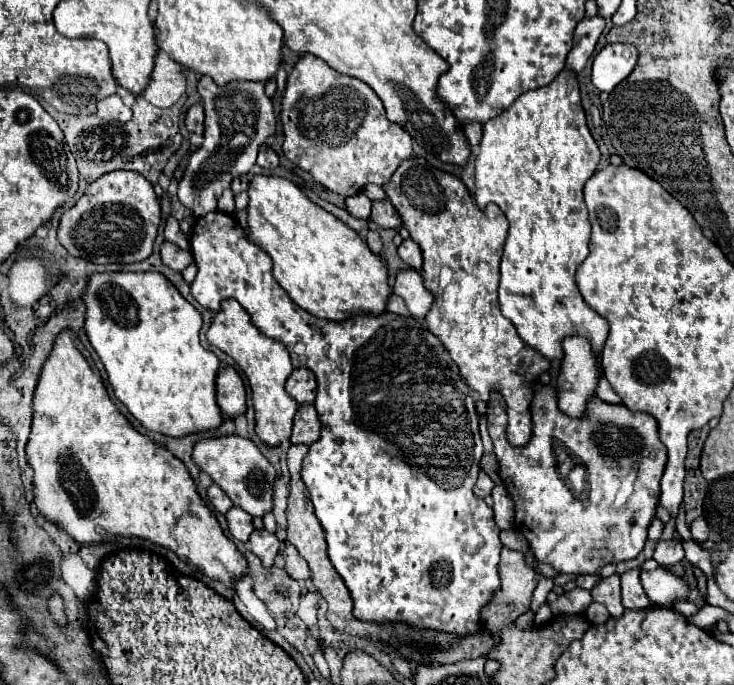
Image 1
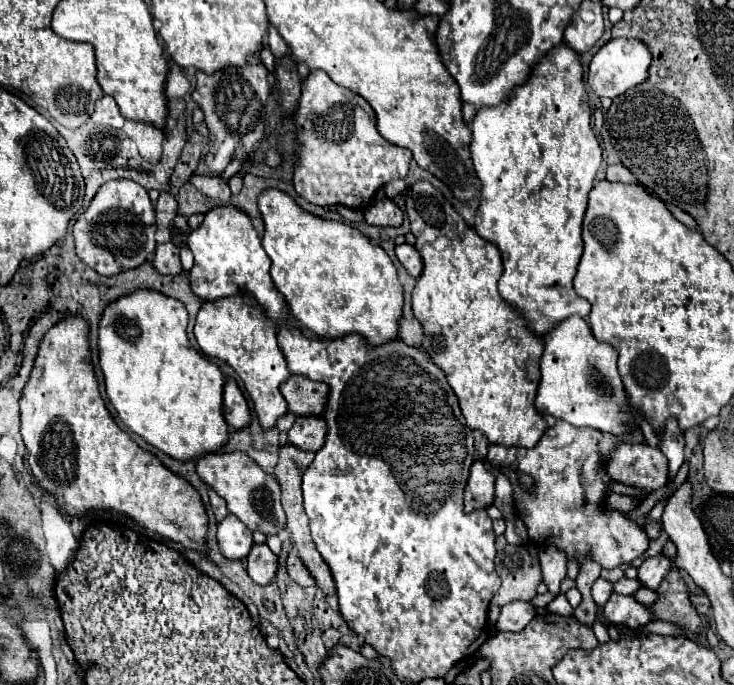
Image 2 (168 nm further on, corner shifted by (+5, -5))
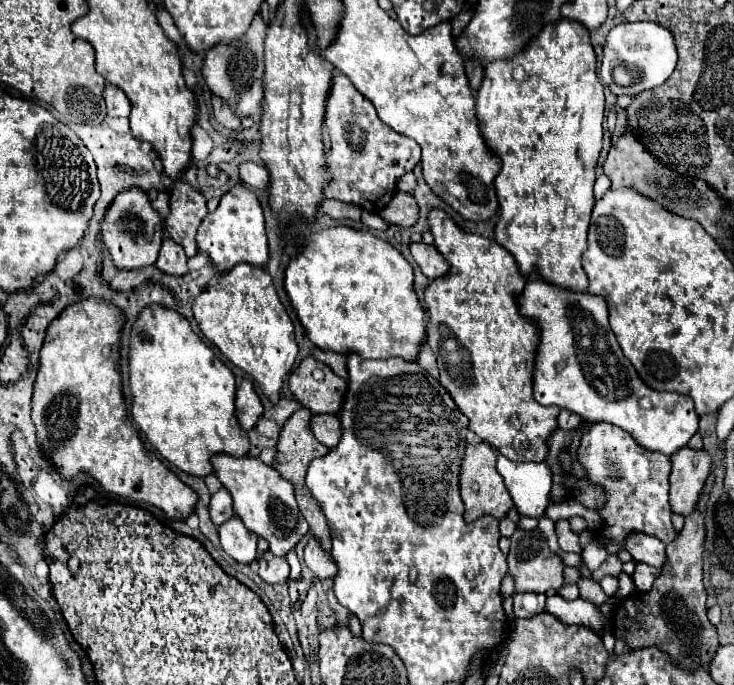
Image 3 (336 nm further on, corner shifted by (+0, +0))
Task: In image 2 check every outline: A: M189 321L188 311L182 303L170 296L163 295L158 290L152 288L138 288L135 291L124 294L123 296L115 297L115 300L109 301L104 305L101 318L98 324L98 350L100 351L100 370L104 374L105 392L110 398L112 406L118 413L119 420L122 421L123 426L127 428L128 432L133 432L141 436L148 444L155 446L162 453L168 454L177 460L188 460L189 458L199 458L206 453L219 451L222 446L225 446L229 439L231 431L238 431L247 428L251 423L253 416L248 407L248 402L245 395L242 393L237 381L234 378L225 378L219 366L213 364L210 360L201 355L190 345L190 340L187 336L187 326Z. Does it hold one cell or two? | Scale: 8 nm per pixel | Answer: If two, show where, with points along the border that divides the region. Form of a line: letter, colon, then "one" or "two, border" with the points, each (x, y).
A: two, border (225, 378), (222, 386), (222, 414), (230, 431)

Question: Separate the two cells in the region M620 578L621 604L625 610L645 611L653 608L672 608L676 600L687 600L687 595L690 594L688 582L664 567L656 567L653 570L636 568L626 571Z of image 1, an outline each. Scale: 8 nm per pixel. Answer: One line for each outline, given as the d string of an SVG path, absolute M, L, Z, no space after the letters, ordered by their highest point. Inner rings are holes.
M656 567L653 570L641 569L639 579L650 601L664 608L672 608L676 600L687 600L687 595L690 594L688 582L664 567Z
M636 568L626 571L620 576L621 604L625 610L645 611L653 608L662 608L663 606L650 601L649 597L647 597L639 579L640 570L640 568Z

